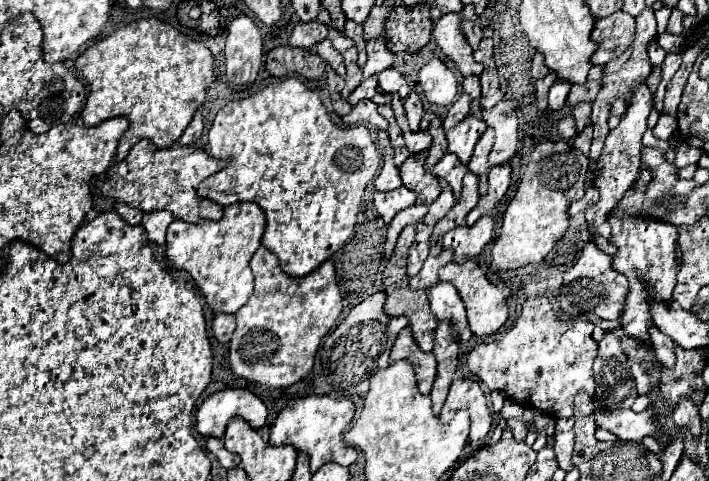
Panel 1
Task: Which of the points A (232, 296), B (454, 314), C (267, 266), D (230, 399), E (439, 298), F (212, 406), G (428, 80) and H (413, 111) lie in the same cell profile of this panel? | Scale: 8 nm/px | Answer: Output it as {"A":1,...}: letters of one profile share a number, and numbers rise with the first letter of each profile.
{"A":1,"B":2,"C":3,"D":4,"E":2,"F":4,"G":5,"H":6}

